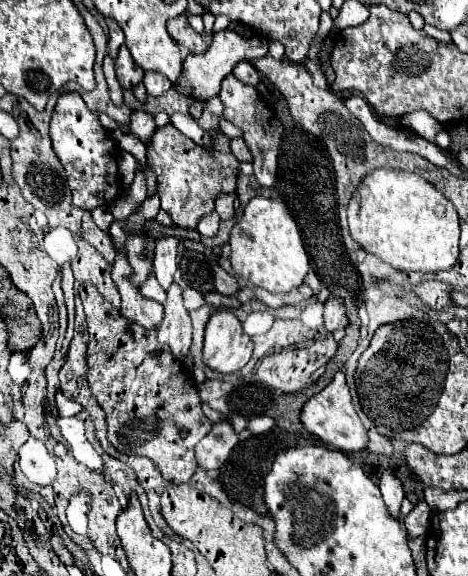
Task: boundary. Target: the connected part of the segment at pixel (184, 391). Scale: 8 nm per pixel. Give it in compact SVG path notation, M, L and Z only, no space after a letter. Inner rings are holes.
M82 284L78 288L78 294L84 304L88 332L90 332L88 354L86 354L86 364L88 364L86 376L88 376L92 396L96 398L98 406L106 414L108 442L118 452L150 458L158 466L166 482L170 484L188 482L196 472L194 446L212 428L212 422L204 416L200 408L202 402L194 388L190 370L182 368L182 364L174 364L174 356L170 356L168 348L162 348L162 344L158 344L154 328L146 330L144 326L126 320L110 302L106 302L100 296L94 284Z

